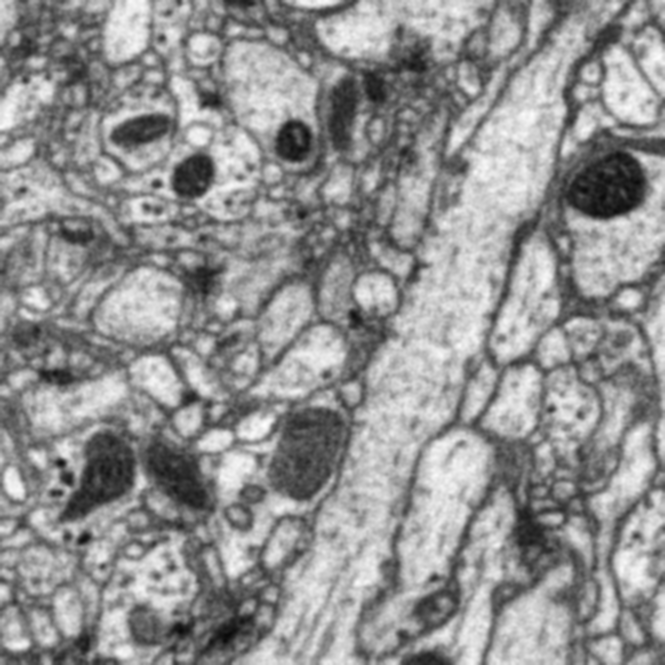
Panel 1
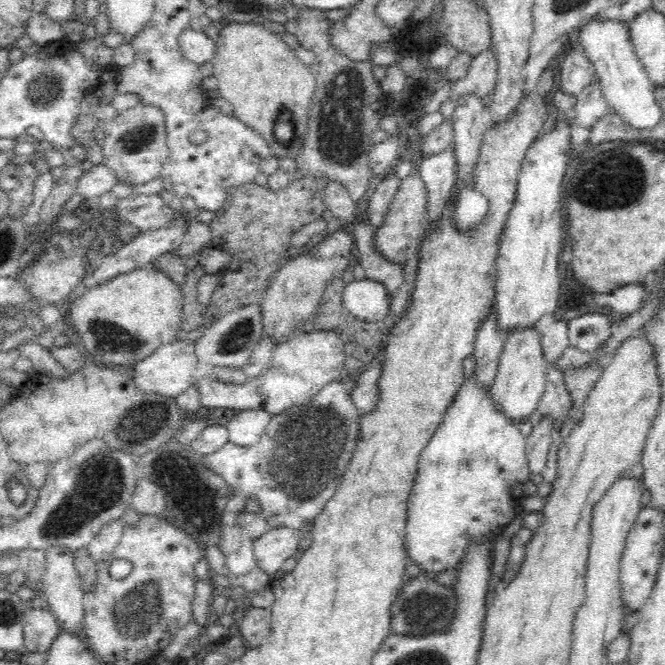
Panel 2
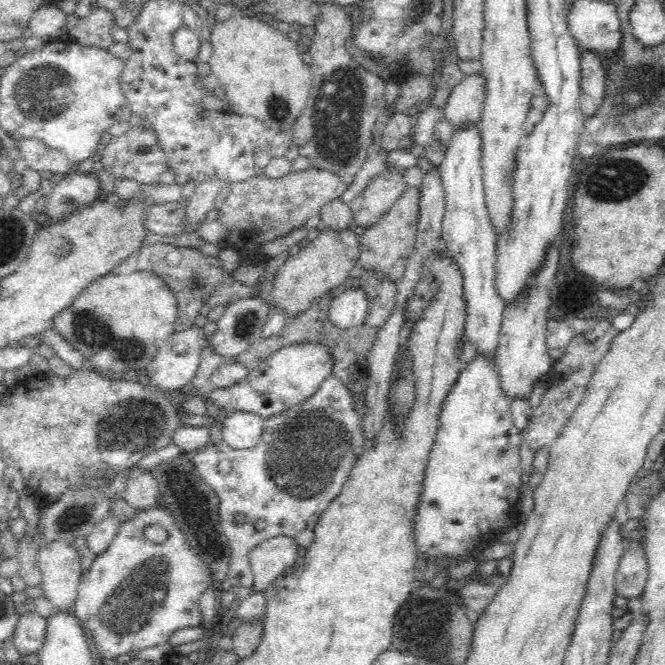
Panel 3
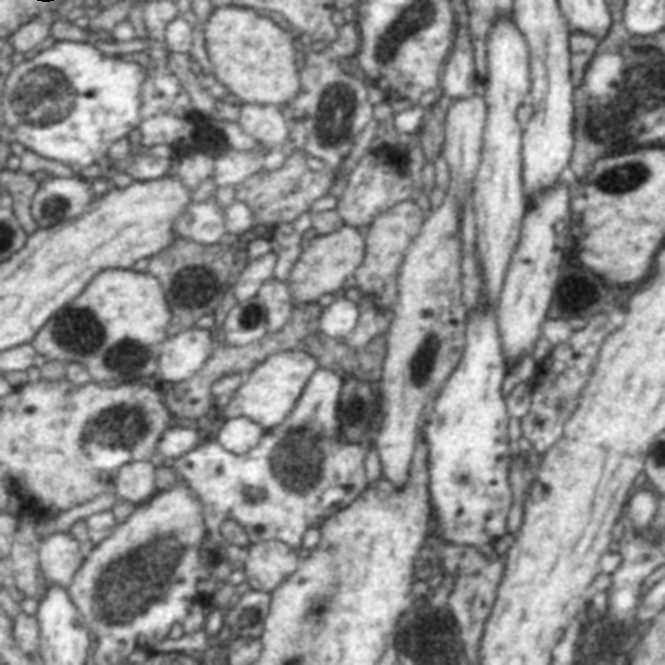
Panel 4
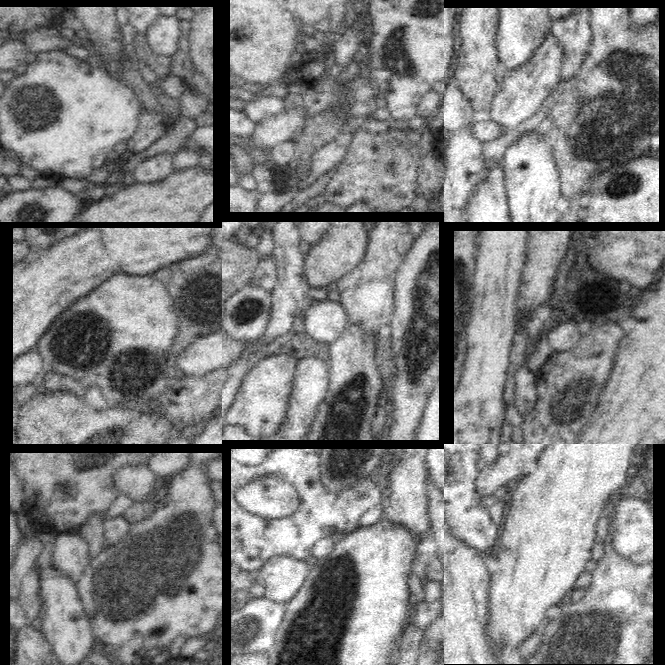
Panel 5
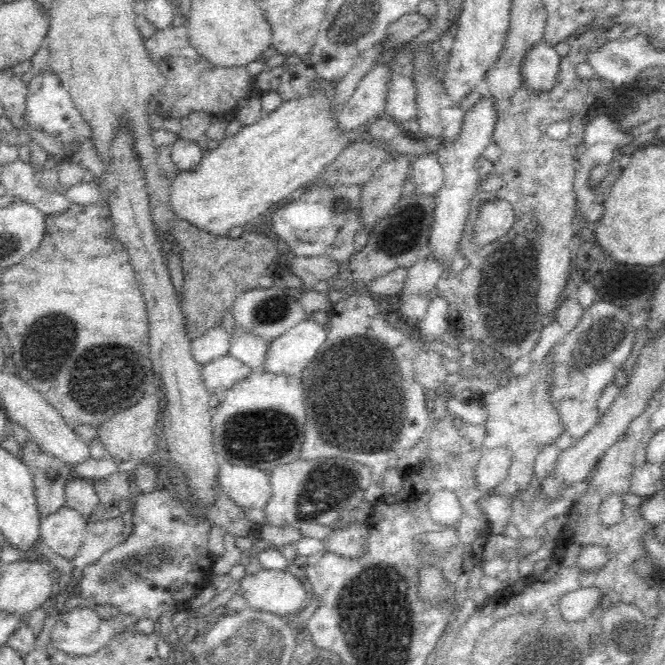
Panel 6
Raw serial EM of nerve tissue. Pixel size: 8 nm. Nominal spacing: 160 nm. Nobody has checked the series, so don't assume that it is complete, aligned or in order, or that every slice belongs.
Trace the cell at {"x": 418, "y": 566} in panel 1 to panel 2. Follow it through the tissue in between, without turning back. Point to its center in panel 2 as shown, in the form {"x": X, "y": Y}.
{"x": 470, "y": 479}

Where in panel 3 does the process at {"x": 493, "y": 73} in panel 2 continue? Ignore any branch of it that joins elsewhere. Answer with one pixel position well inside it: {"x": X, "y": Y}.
{"x": 465, "y": 103}

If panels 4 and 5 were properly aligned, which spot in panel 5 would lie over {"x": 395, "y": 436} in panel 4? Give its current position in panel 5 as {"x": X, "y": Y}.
{"x": 390, "y": 433}

